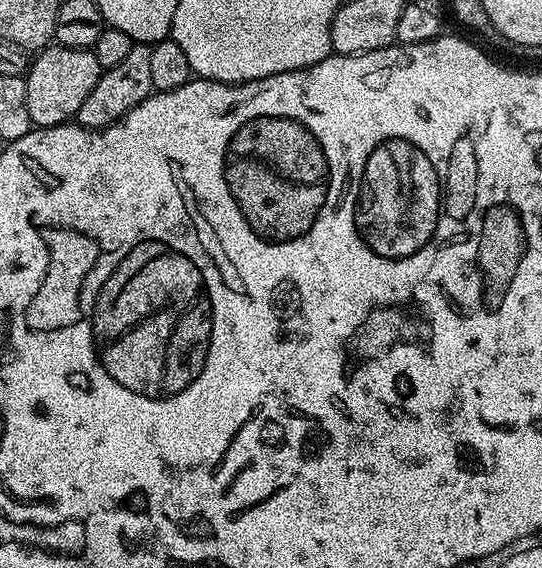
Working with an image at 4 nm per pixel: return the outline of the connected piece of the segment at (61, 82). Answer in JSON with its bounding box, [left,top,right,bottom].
[25,44,100,129]

